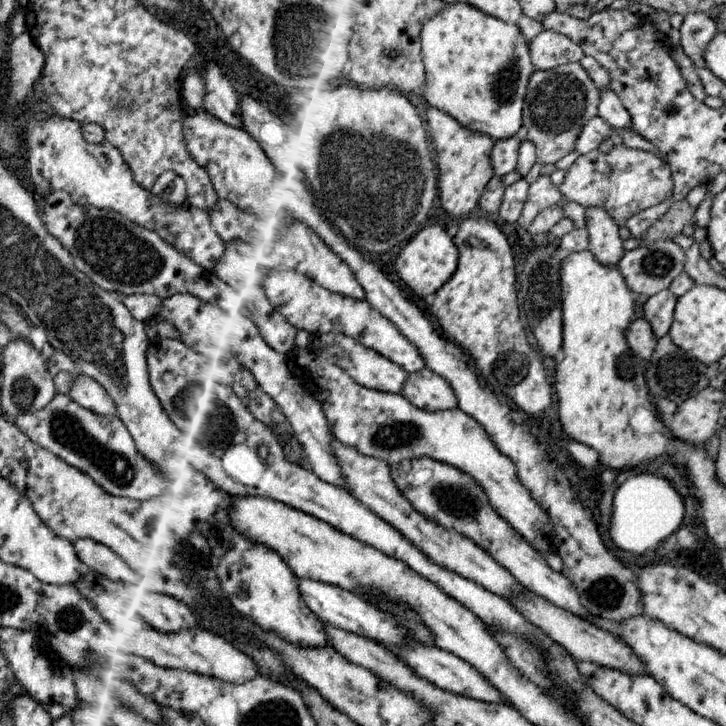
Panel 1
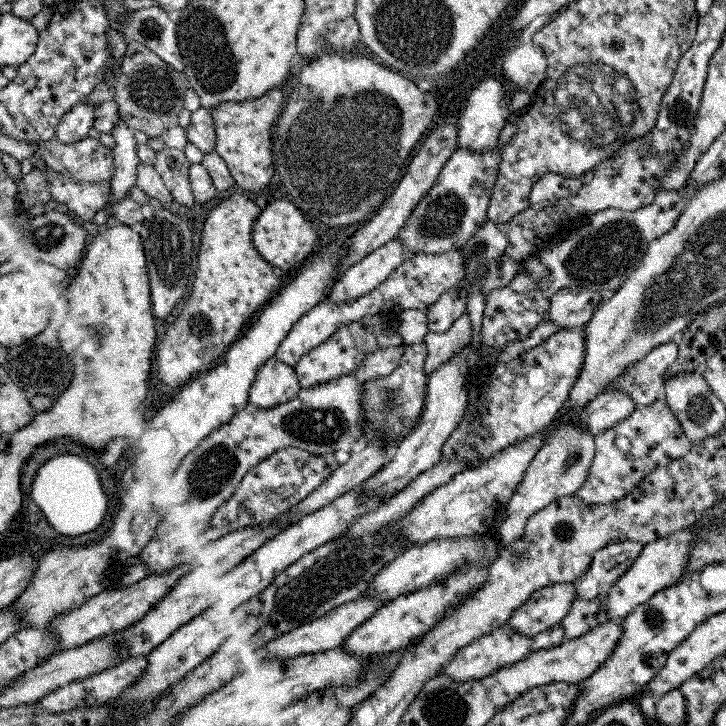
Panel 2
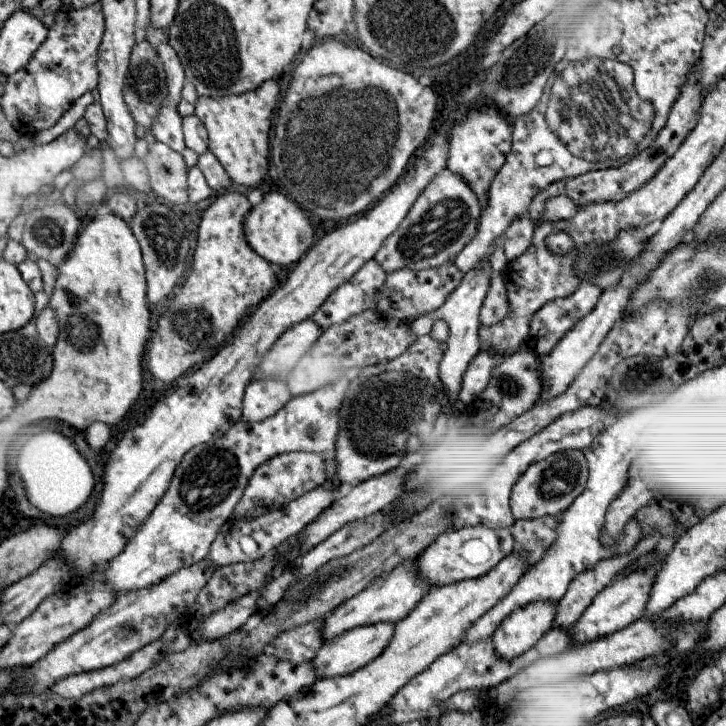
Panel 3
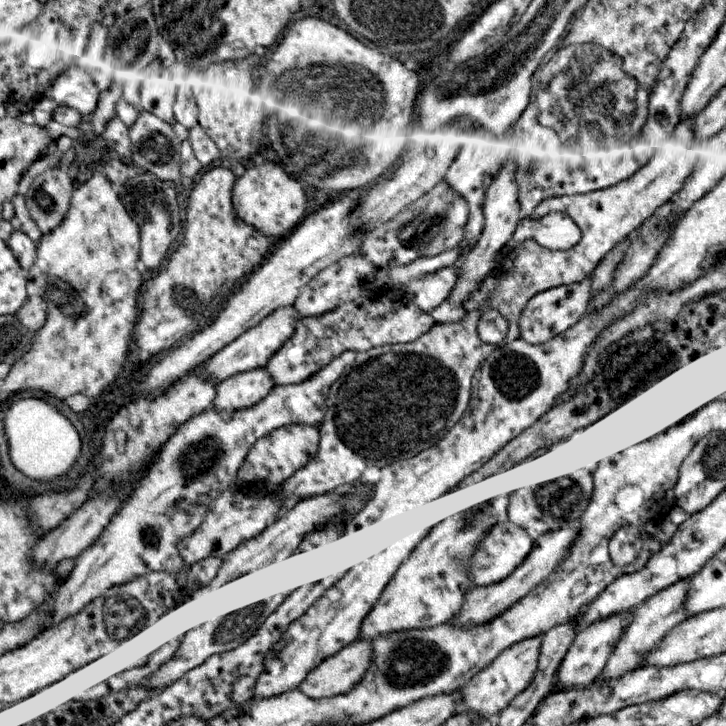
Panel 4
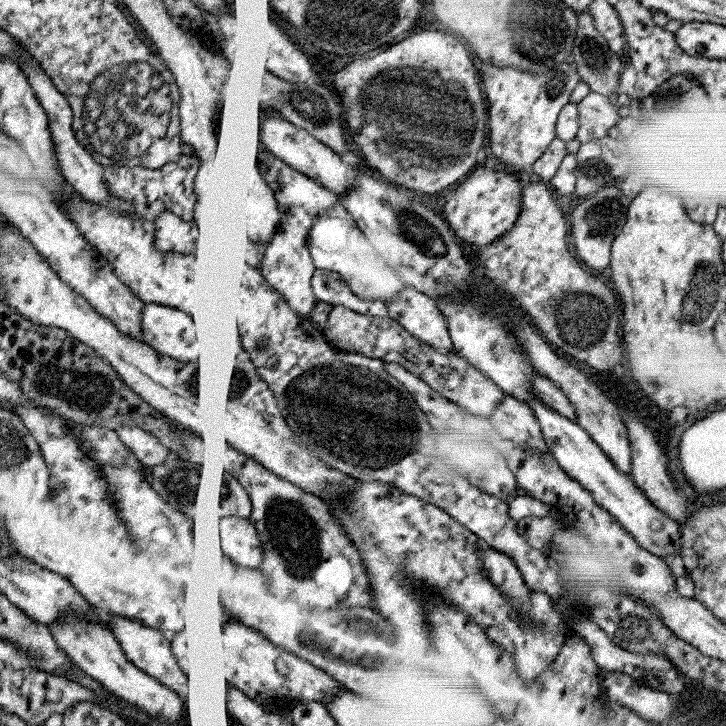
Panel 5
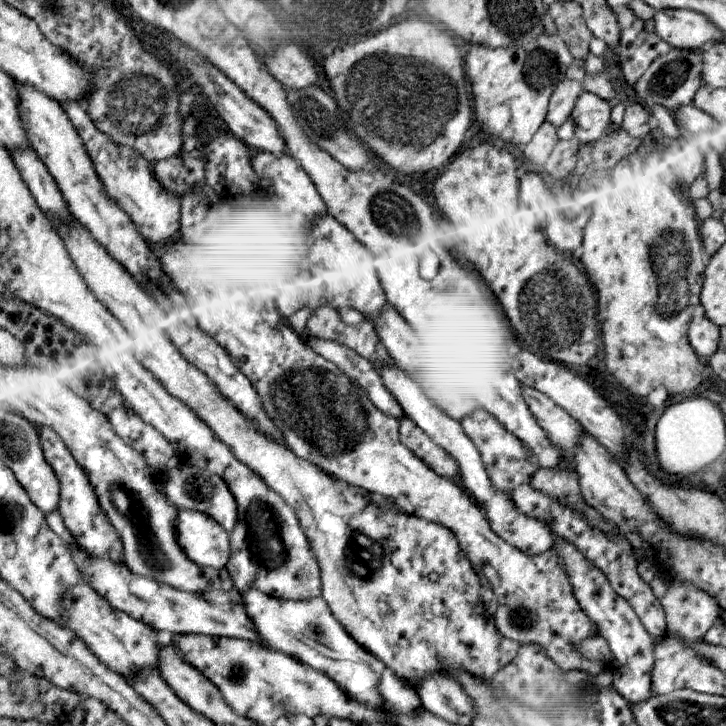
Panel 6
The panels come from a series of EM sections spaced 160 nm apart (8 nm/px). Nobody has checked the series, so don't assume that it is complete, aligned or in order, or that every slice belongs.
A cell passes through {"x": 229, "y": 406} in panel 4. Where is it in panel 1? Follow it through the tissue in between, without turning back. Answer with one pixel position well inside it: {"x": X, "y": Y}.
{"x": 426, "y": 389}

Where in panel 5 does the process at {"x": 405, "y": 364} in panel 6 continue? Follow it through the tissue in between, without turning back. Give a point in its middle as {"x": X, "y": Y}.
{"x": 419, "y": 313}

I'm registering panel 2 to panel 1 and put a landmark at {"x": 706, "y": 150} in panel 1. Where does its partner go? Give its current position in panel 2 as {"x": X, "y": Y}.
{"x": 13, "y": 136}

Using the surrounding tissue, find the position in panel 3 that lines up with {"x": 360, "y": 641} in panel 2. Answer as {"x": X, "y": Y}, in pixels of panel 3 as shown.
{"x": 363, "y": 647}

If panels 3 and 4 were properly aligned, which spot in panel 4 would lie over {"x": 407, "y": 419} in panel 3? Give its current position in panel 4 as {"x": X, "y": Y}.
{"x": 410, "y": 413}

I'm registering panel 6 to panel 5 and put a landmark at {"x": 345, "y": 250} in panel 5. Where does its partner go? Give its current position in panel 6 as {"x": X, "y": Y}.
{"x": 325, "y": 244}

